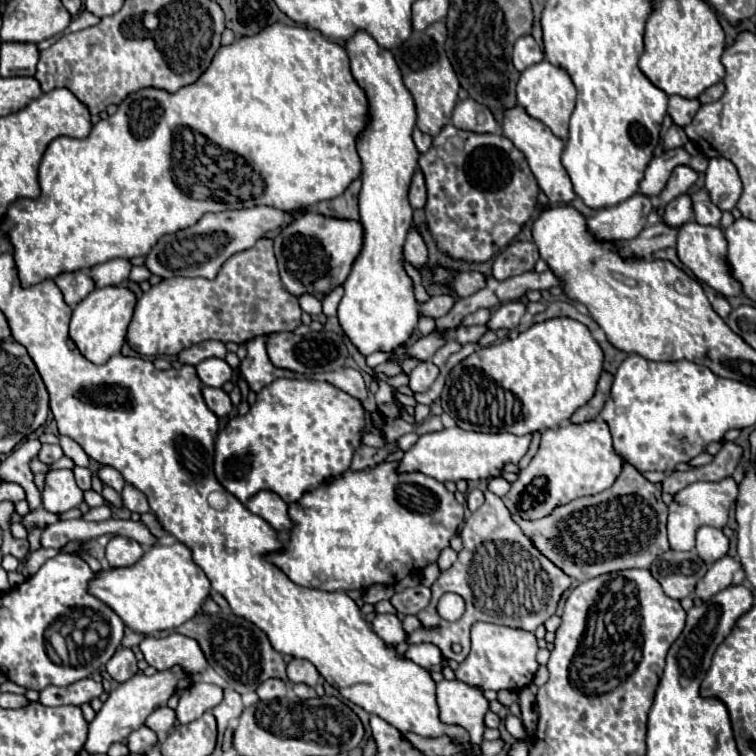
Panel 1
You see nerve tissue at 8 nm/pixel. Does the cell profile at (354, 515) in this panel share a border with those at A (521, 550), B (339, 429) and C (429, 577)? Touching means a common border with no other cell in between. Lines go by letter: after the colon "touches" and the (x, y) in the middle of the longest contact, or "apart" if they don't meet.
A: touches (460, 526)
B: touches (318, 484)
C: touches (427, 564)

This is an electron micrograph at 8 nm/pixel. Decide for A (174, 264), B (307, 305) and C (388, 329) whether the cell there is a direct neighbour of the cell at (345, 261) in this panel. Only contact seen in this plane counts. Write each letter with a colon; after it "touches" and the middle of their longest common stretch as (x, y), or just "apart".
A: touches (284, 225)
B: touches (310, 294)
C: touches (359, 252)

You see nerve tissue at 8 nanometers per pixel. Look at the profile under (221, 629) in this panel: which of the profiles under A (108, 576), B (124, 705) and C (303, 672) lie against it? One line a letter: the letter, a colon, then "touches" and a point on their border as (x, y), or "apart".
A: touches (186, 620)
B: apart
C: touches (285, 669)

